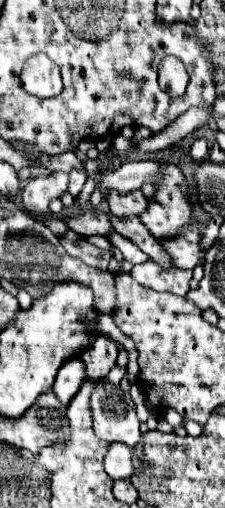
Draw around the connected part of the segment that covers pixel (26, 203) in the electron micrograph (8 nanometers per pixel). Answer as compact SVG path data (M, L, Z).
M49 173L31 179L23 189L23 207L37 217L51 215L49 203L67 191L67 173Z

